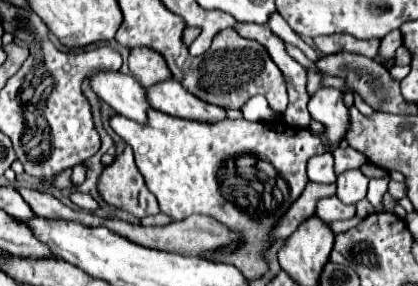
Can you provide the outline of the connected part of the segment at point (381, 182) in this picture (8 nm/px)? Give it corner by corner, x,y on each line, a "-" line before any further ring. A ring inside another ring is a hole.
384,175
384,177
370,177
370,185
368,185
368,201
372,203
372,207
376,211
382,211
382,207
378,205
382,201
382,195
386,193
388,189
388,183
390,183
390,177

